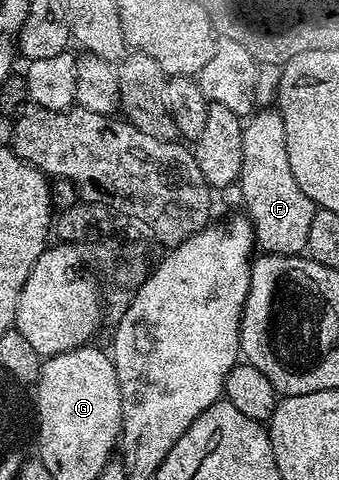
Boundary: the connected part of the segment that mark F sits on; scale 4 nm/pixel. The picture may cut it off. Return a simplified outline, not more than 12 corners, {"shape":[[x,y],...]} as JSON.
{"shape":[[284,121],[242,128],[242,207],[265,254],[302,255],[316,208]]}

